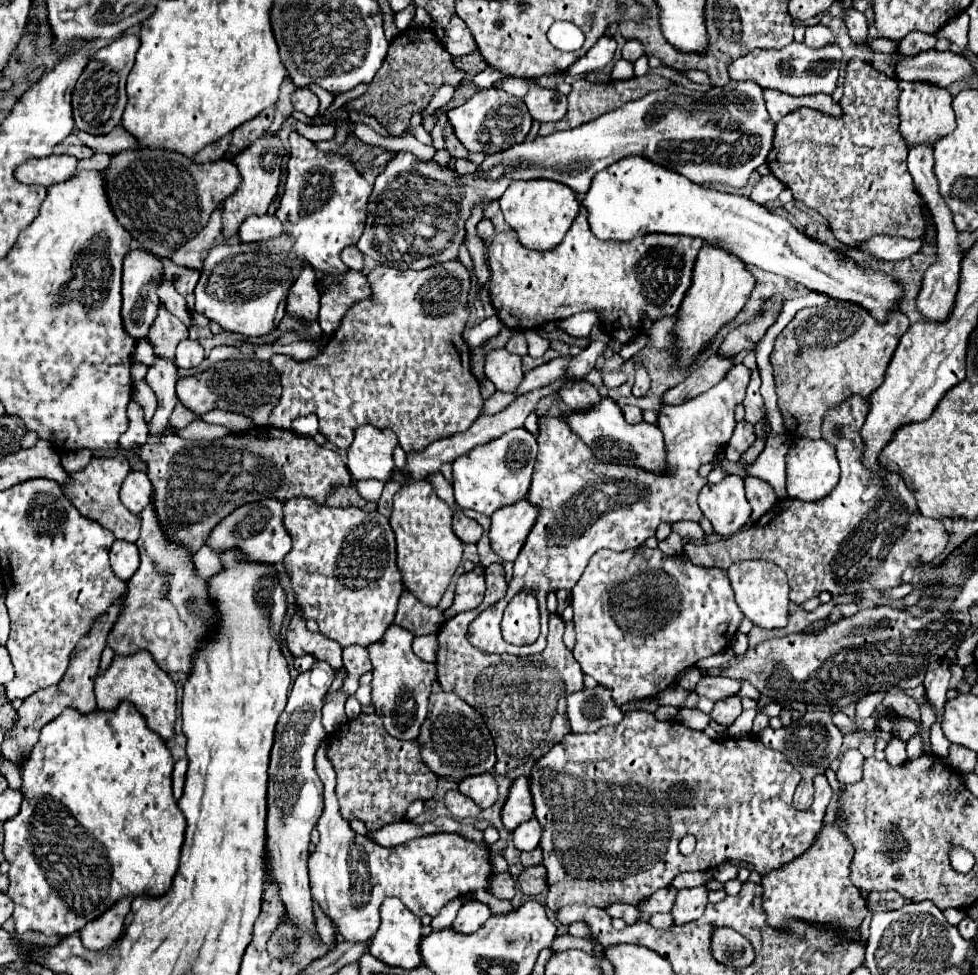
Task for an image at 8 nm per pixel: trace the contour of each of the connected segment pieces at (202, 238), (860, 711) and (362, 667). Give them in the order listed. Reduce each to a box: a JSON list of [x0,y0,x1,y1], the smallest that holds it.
[[172,206,222,268],[856,692,884,718],[344,646,372,696]]

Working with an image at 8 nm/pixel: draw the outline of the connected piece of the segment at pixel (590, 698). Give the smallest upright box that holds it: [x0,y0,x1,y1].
[566,686,624,734]

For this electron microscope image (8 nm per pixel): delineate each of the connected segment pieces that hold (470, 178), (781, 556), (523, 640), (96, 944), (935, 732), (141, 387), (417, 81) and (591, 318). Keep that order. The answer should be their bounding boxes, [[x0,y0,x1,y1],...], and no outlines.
[[358,80,774,270],[684,396,948,604],[502,594,540,646],[80,896,132,950],[930,716,950,758],[132,380,158,422],[348,26,464,136],[558,310,602,336]]

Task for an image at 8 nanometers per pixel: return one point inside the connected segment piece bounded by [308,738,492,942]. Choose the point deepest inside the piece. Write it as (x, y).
(349, 879)

